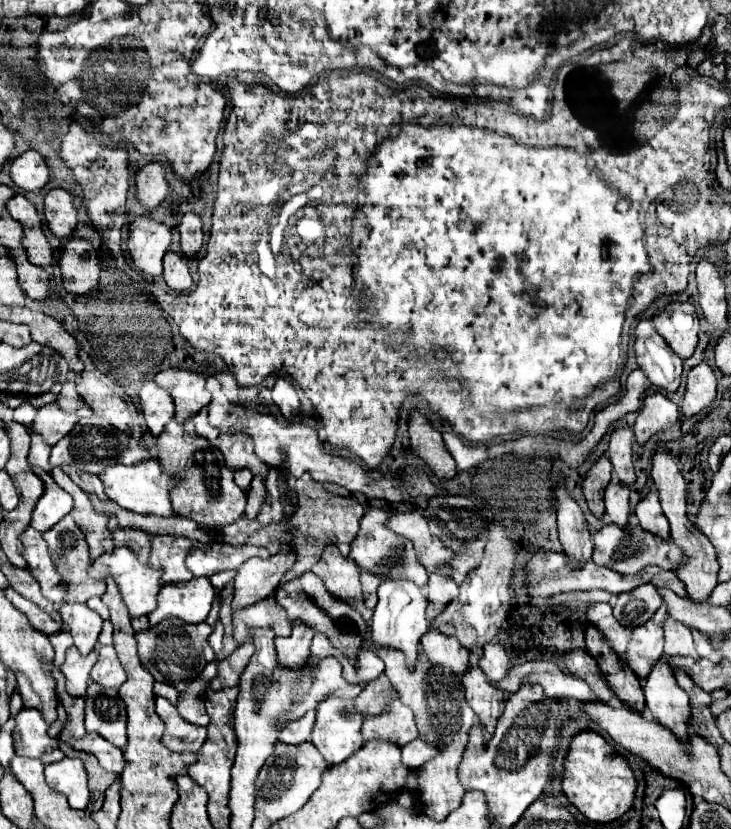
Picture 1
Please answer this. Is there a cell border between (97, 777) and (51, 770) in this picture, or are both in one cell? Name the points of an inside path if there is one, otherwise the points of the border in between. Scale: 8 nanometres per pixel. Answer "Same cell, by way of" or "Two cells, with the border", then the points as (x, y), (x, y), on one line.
Two cells, with the border (65, 756), (69, 758), (81, 759), (81, 762), (84, 764), (88, 778), (88, 787), (91, 793), (90, 802), (88, 803), (87, 809), (85, 810)

